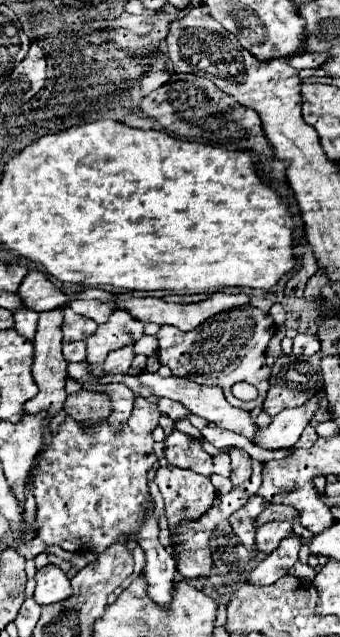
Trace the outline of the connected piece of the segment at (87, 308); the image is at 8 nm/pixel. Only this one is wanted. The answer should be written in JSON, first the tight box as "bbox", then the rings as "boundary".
{"bbox":[70,299,112,323],"boundary":[[[74,299],[70,303],[70,309],[84,315],[84,317],[88,317],[88,319],[94,319],[96,323],[106,323],[106,319],[108,319],[108,315],[112,311],[112,307],[108,303],[102,303],[102,301],[96,301],[96,299],[94,301],[78,301],[78,299]]]}

